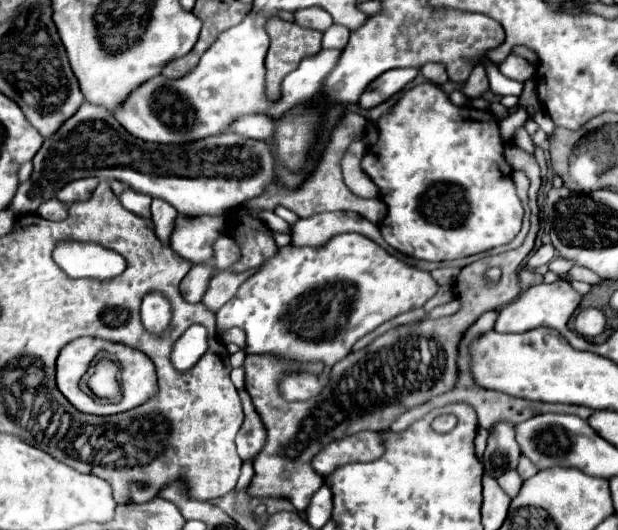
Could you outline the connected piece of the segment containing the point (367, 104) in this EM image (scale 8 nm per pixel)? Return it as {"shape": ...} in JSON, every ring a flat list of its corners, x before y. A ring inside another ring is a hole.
{"shape":[[415,68,387,70,383,76,375,78,365,88,365,92,359,98,359,106,361,108,373,108,373,106,385,102,387,98,391,98,393,94,397,94,399,90,403,90,415,76,417,76,417,70]]}

